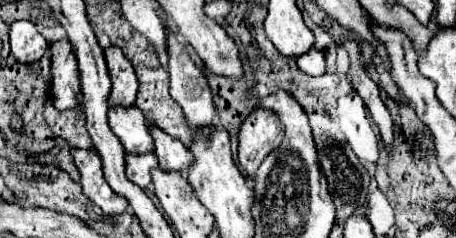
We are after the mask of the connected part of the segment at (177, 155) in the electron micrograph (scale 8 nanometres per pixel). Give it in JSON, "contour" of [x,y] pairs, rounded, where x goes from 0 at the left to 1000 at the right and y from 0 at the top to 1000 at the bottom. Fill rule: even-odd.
{"contour":[[[322,513],[322,521],[327,521],[327,555],[336,571],[340,647],[349,664],[349,706],[406,723],[401,706],[414,706],[414,681],[423,681],[423,647],[414,639],[414,622],[406,622],[397,597],[388,597],[379,571],[357,555],[340,521],[331,521],[331,513]]]}

